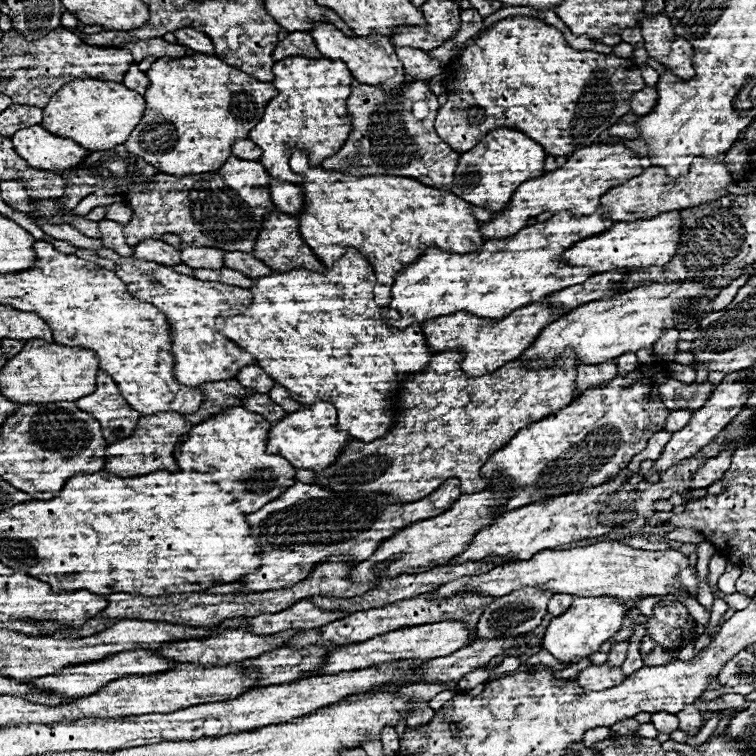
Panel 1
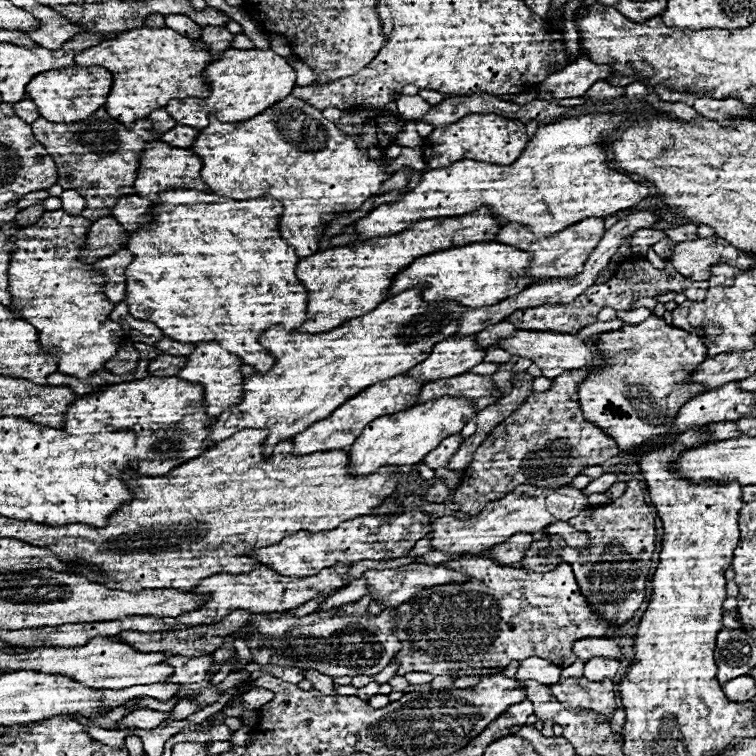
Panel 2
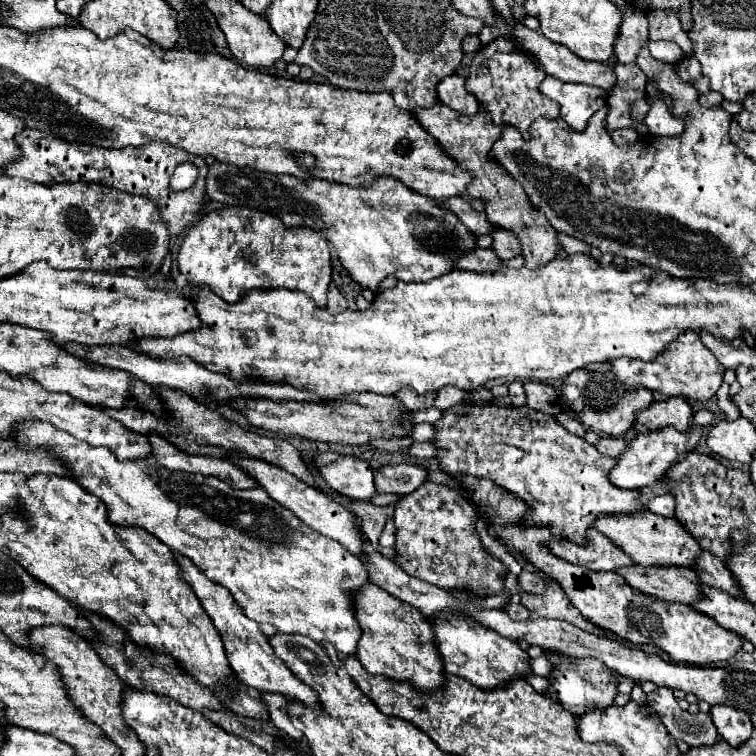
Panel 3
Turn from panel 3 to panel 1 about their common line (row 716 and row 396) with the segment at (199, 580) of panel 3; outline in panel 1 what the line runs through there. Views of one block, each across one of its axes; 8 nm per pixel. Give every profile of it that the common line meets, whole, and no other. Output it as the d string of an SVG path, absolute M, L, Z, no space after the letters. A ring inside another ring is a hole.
M274 386L270 390L270 398L278 406L284 406L286 412L292 412L292 414L288 414L284 420L272 426L268 436L268 446L266 446L268 454L278 454L286 458L292 466L300 470L314 470L314 472L320 472L328 468L332 462L336 462L336 458L342 454L344 446L348 444L350 434L336 428L338 420L336 420L336 408L332 404L316 402L312 408L306 408L306 406L300 408L298 402L290 400L290 394L284 386Z

